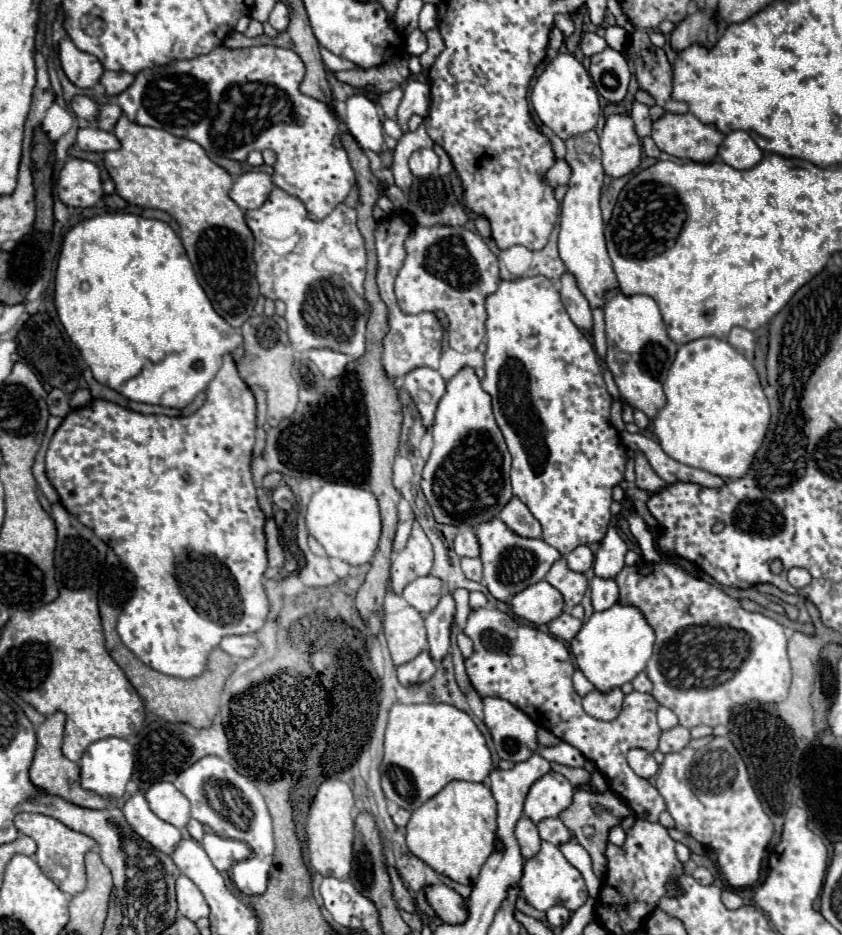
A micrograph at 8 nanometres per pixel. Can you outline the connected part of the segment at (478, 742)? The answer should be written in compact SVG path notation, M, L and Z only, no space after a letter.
M394 704L390 710L384 758L380 764L382 790L388 800L414 812L436 796L448 782L482 782L492 770L492 756L474 720L450 704Z

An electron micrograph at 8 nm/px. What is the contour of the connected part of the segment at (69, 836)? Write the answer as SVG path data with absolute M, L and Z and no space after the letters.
M16 814L14 824L18 828L20 834L30 836L36 844L38 844L38 852L36 852L36 862L40 866L40 870L66 894L78 894L84 890L86 886L86 872L84 872L84 856L86 852L96 848L96 842L80 832L70 830L68 826L64 826L62 822L58 822L56 818L44 816L44 814Z

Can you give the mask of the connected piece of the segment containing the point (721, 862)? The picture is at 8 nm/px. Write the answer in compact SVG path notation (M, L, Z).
M708 736L702 740L694 740L688 748L682 752L666 754L654 786L658 788L660 796L666 802L666 810L676 822L676 828L690 834L694 840L698 840L704 848L716 852L716 864L722 874L722 878L732 888L748 888L756 886L760 882L760 876L764 872L764 860L768 858L768 844L774 836L774 824L762 810L762 804L750 784L750 776L746 770L746 764L742 762L738 750L728 738Z

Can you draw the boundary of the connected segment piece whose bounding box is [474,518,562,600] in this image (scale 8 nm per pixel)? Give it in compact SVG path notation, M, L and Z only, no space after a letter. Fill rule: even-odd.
M492 518L474 526L474 534L480 544L480 560L484 564L484 582L488 592L498 600L508 600L520 590L544 580L548 570L556 560L560 560L560 552L546 544L542 538L522 538L512 532L500 518Z

